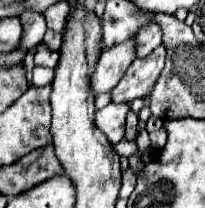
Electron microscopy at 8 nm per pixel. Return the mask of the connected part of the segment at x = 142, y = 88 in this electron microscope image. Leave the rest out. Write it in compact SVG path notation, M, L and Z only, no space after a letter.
M158 46L150 56L146 58L136 58L118 86L112 90L112 102L120 104L126 102L130 104L134 98L146 98L152 92L152 86L158 78L158 74L164 68L164 58L166 58L166 48Z

